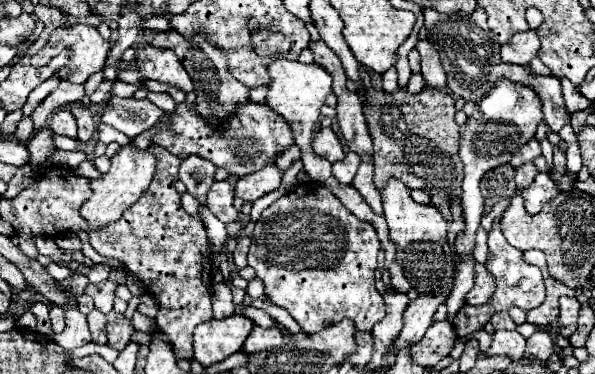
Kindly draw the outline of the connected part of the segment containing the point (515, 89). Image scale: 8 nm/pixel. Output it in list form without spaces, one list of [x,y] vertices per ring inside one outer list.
[[[498,80],[496,86],[478,102],[476,112],[468,118],[464,126],[460,126],[460,160],[464,160],[464,192],[462,204],[464,204],[464,220],[466,220],[466,232],[460,236],[460,252],[464,252],[464,264],[460,264],[460,272],[456,272],[456,288],[452,290],[452,296],[448,296],[448,322],[454,320],[456,312],[464,306],[464,296],[470,292],[474,284],[474,232],[480,226],[480,218],[484,212],[484,198],[480,192],[480,180],[484,172],[490,168],[496,168],[500,164],[506,164],[514,152],[518,152],[520,146],[530,142],[536,134],[536,126],[542,122],[542,104],[540,98],[532,92],[532,88],[522,84],[512,84],[508,80]]]

